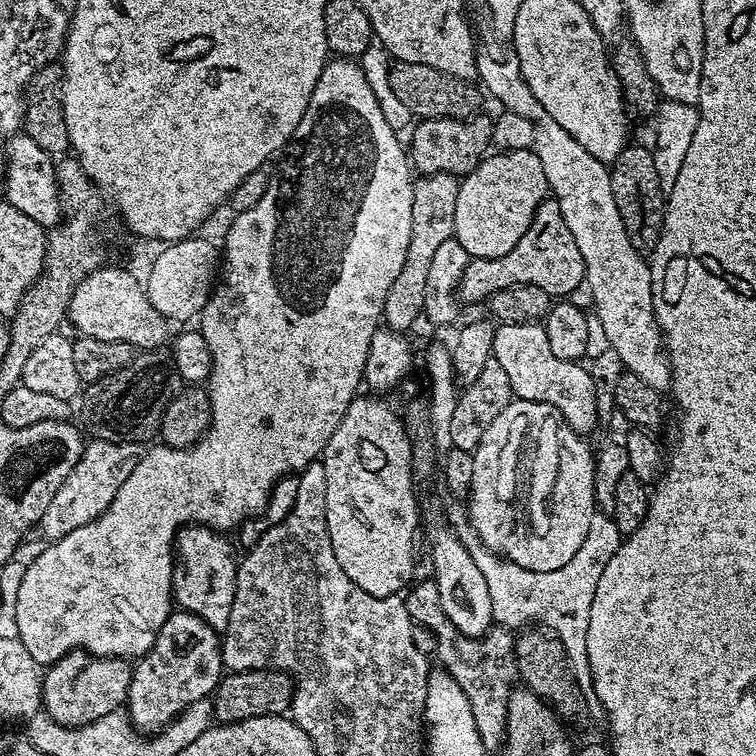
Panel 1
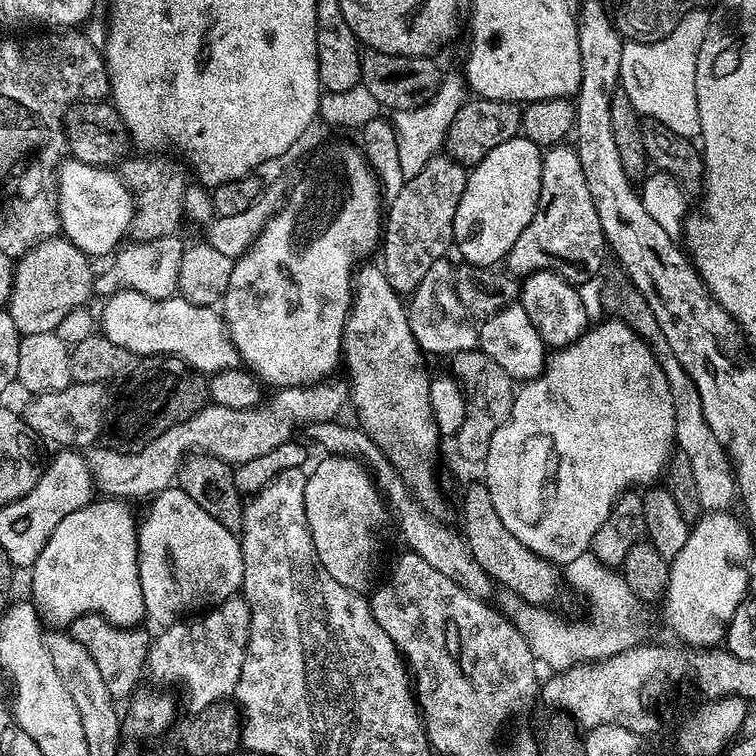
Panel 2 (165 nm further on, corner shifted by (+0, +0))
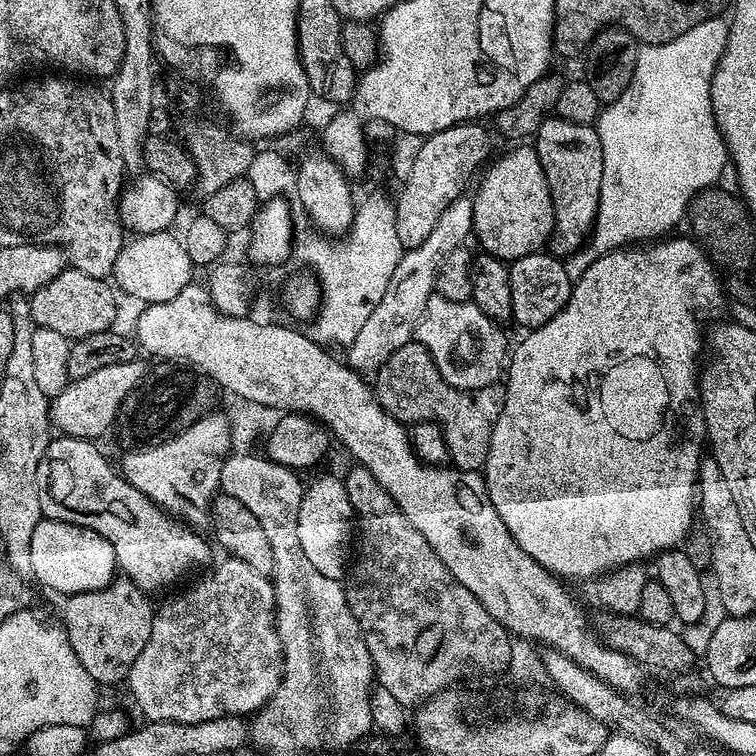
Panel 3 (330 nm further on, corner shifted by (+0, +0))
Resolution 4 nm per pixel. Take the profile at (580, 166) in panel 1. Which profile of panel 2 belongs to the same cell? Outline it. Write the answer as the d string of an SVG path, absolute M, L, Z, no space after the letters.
M623 286L612 296L612 304L616 307L615 315L629 324L643 340L652 345L656 359L660 361L662 370L666 374L666 382L670 386L670 398L674 402L674 434L676 435L675 447L682 455L683 463L687 464L690 474L694 478L694 490L698 494L698 502L705 513L722 512L731 509L737 501L736 477L732 471L732 462L728 453L724 451L718 438L710 434L710 426L706 426L706 414L702 414L702 398L698 398L698 386L682 370L678 358L666 346L666 338L658 330L658 322L654 322L654 314L650 314L650 306L638 294L635 288Z

